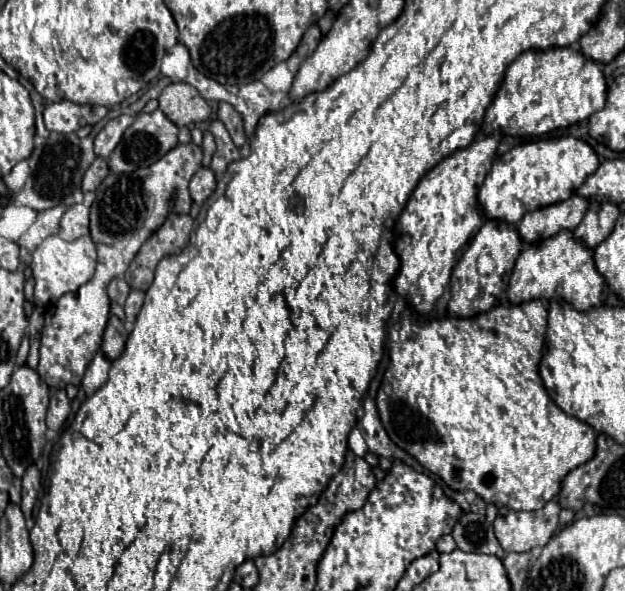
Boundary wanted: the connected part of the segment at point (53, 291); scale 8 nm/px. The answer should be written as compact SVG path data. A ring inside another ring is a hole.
M49 236L33 250L33 278L35 278L35 306L51 306L67 292L75 292L79 286L83 286L95 272L97 264L97 250L91 236L81 236L73 242L65 242L59 236Z

